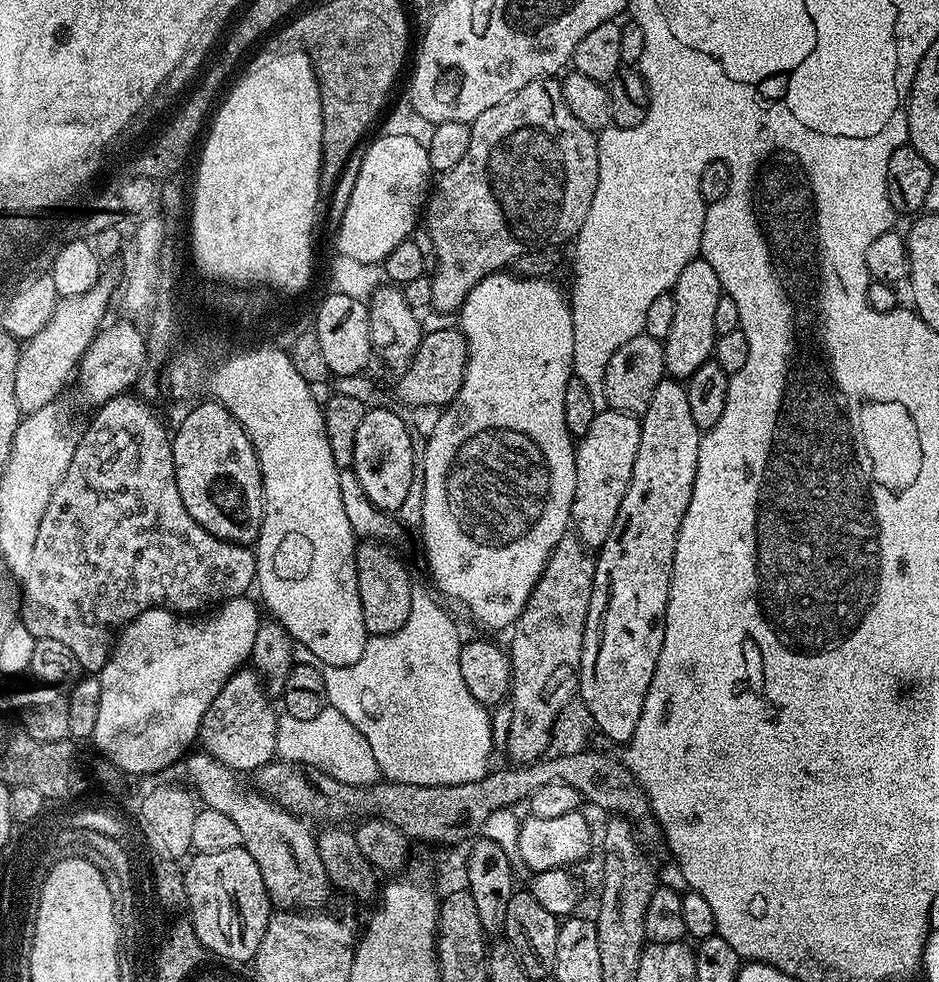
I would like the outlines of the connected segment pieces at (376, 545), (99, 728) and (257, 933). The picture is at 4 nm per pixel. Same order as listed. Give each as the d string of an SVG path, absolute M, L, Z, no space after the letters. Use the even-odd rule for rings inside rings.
M360 542L356 545L358 598L362 602L362 618L369 636L394 634L394 630L402 630L402 622L410 618L414 577L388 548L391 547L384 542Z
M243 595L226 600L203 614L147 608L120 629L108 660L98 673L102 698L98 702L98 722L91 738L91 743L96 744L97 750L104 755L101 757L113 769L120 771L121 768L132 776L152 776L155 772L166 771L193 747L192 743L197 743L202 718L206 710L210 710L210 702L218 698L218 690L226 686L228 679L249 663L254 650L254 634L258 634L262 615L257 601L248 599Z
M244 847L234 850L218 850L217 852L201 852L200 860L192 865L188 875L188 886L191 899L187 905L193 928L204 947L213 951L216 958L224 960L248 960L256 955L262 942L262 934L268 925L270 901L268 891L262 882L262 874L258 874L258 862L250 858Z

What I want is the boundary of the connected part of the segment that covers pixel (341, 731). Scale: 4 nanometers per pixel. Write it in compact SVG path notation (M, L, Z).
M326 707L318 718L294 718L287 714L281 715L276 722L276 756L282 760L308 764L333 776L338 782L350 786L371 786L381 779L378 761L374 758L374 750L370 750L370 742L358 734L358 729L334 707Z

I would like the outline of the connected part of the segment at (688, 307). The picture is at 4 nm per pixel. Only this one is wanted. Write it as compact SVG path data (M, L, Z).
M697 258L689 262L682 274L678 274L678 282L671 293L674 298L674 326L670 326L670 334L662 342L664 371L669 377L684 382L694 374L694 370L698 370L698 366L713 359L717 338L714 313L722 289L718 282L718 274L714 274L710 262Z

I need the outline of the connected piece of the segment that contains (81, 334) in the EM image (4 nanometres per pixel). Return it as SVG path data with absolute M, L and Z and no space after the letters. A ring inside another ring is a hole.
M105 278L97 279L81 296L66 296L57 303L52 317L21 347L18 370L14 374L14 398L21 413L31 414L55 405L60 391L73 378L80 359L105 323L108 303L112 300L112 284Z

